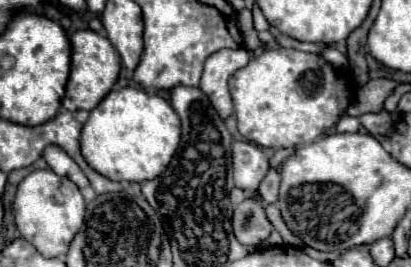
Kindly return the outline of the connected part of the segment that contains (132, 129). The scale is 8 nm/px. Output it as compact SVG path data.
M124 87L110 91L82 127L80 149L86 163L110 181L142 183L158 177L170 163L180 143L180 119L172 105L144 89Z

